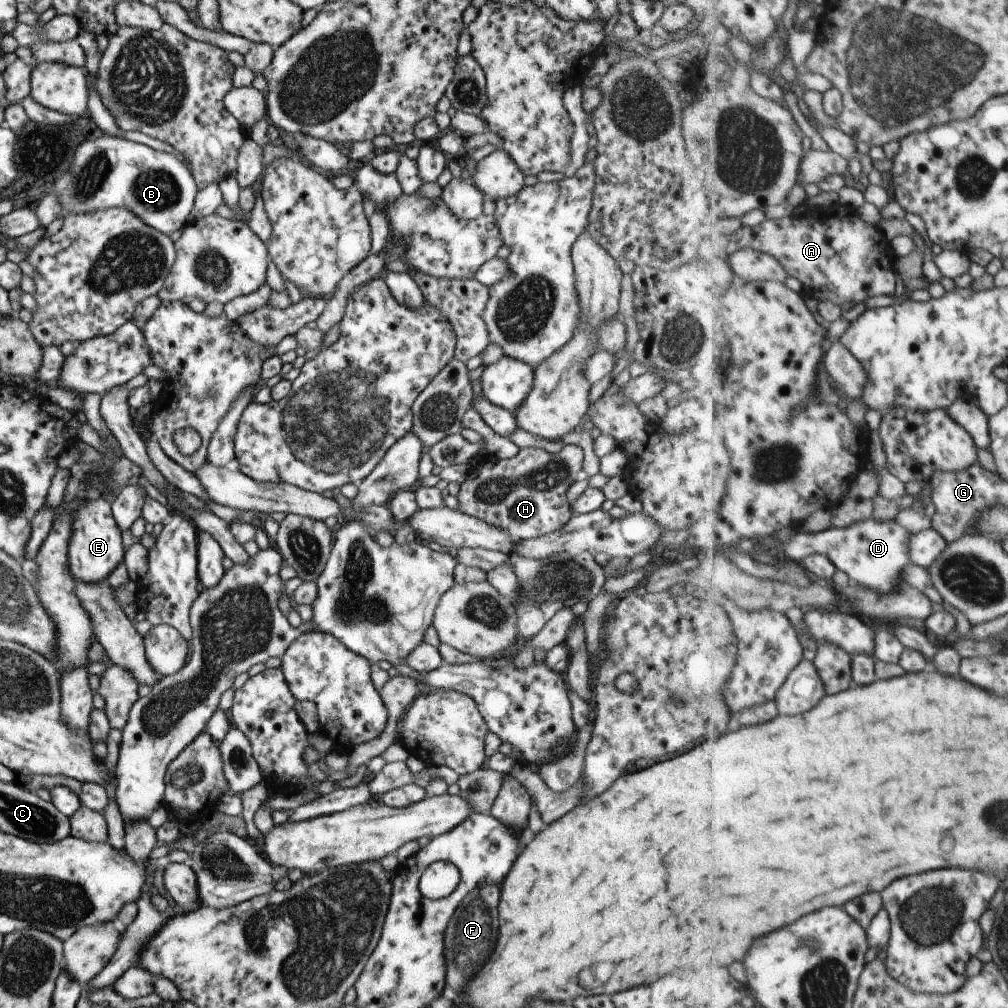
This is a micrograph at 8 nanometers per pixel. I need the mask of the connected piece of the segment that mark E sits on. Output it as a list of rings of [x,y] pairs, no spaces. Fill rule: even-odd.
[[[103,497],[84,499],[84,504],[72,514],[72,534],[68,540],[68,564],[74,580],[84,584],[100,584],[105,582],[119,564],[123,563],[124,546],[122,545],[121,530],[113,517],[111,504]]]

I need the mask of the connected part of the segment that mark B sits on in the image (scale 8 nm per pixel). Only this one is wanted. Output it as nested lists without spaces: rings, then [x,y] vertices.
[[[106,134],[96,140],[84,141],[74,150],[70,168],[52,182],[51,190],[54,194],[58,194],[58,202],[64,214],[84,214],[120,206],[128,208],[132,214],[140,216],[144,224],[168,236],[192,220],[190,212],[197,191],[192,173],[178,157],[168,152],[154,150],[142,143]]]

